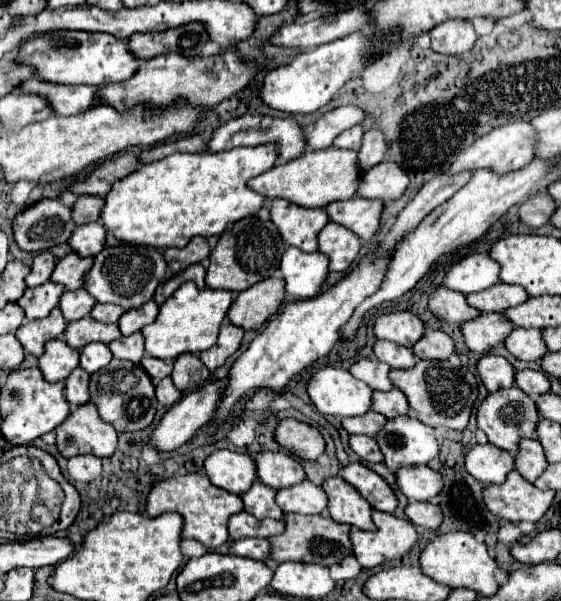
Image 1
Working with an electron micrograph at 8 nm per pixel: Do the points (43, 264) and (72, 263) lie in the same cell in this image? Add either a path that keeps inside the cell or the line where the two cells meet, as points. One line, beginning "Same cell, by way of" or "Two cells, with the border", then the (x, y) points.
Two cells, with the border (51, 279), (51, 274), (53, 274), (53, 272), (55, 271), (55, 266), (57, 265), (58, 259)

